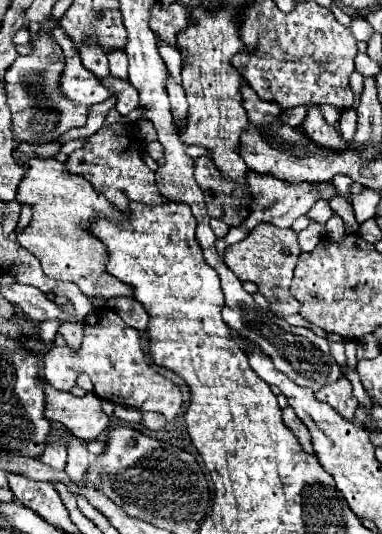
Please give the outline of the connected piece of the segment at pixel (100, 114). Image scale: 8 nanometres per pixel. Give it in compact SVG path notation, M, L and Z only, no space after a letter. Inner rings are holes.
M113 96L113 98L111 98L111 100L107 100L105 104L95 104L91 106L89 108L88 119L85 126L83 126L83 128L75 128L75 130L65 132L65 134L59 138L59 142L61 142L61 144L65 144L65 142L69 142L69 140L83 138L83 136L89 136L89 134L97 132L97 130L101 128L101 124L103 124L103 120L105 120L107 112L109 112L111 108L115 108L115 102L117 102L117 98Z

